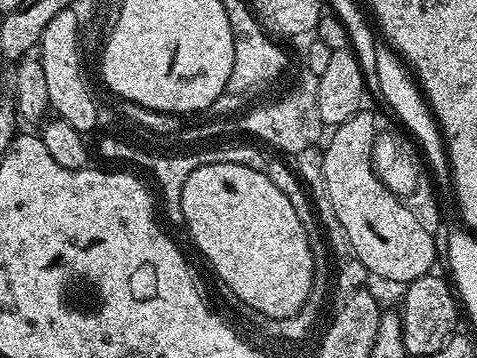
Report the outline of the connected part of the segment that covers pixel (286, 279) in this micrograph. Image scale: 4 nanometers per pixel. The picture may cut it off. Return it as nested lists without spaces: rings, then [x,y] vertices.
[[[218,162],[216,165],[201,166],[195,170],[186,181],[186,186],[182,189],[182,214],[184,215],[184,224],[188,232],[192,235],[192,240],[196,243],[196,248],[212,263],[212,268],[218,275],[224,279],[224,284],[245,304],[248,308],[253,308],[253,313],[261,317],[284,316],[284,312],[296,312],[304,304],[309,303],[312,292],[312,272],[314,265],[312,263],[312,247],[308,241],[308,235],[304,229],[302,218],[294,211],[294,206],[290,206],[290,198],[270,182],[270,178],[265,172],[259,172],[248,165],[231,164],[230,162]]]

